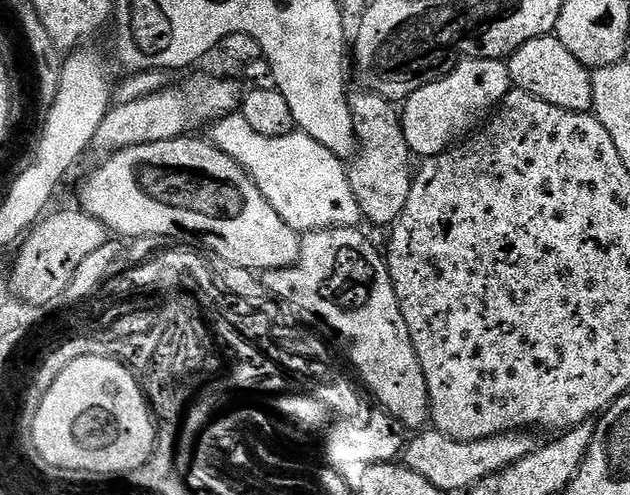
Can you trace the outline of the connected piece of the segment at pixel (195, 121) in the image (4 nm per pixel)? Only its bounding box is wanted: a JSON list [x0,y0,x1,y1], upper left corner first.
[90,75,246,161]

